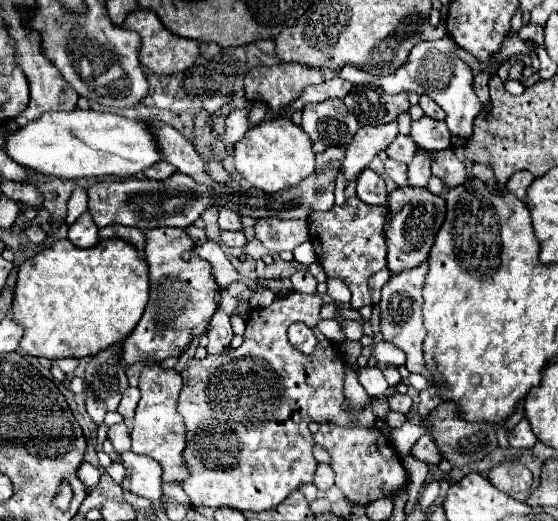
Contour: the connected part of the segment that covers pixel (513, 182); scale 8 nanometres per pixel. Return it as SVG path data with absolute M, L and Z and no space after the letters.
M521 170L519 174L513 174L513 176L509 178L509 182L505 184L505 190L507 190L507 192L513 192L513 194L523 202L523 200L527 200L525 190L529 188L531 182L533 182L533 174L529 174L527 170Z

